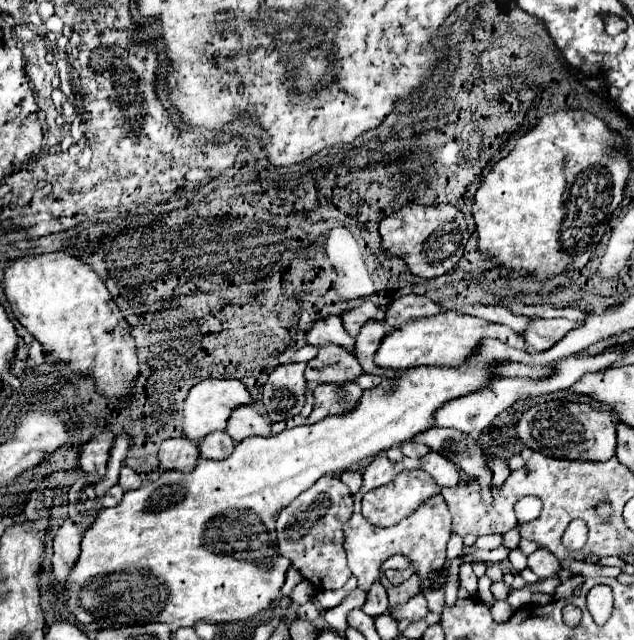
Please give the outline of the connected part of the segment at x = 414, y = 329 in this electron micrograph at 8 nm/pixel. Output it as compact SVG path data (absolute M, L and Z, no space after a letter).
M445 311L435 317L409 321L401 329L395 329L391 335L387 335L381 341L379 351L375 353L375 363L381 367L391 367L391 369L407 369L407 367L419 367L419 365L461 367L475 353L479 343L487 337L505 341L507 345L513 345L517 349L527 349L523 335L515 333L513 329L505 325L483 321L483 319L457 313L457 311Z

